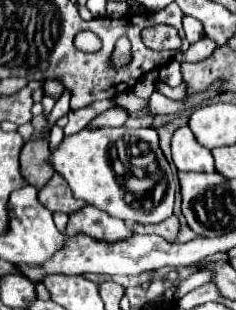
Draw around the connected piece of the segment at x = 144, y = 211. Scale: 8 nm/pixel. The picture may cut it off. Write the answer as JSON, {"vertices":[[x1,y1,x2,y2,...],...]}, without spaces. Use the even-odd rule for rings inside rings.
{"vertices":[[87,126,79,134,65,136,47,158,57,174,65,178,75,198,85,200,127,224,159,224,173,214,175,178,165,160,155,128,95,128],[145,180,143,192,131,186]]}

